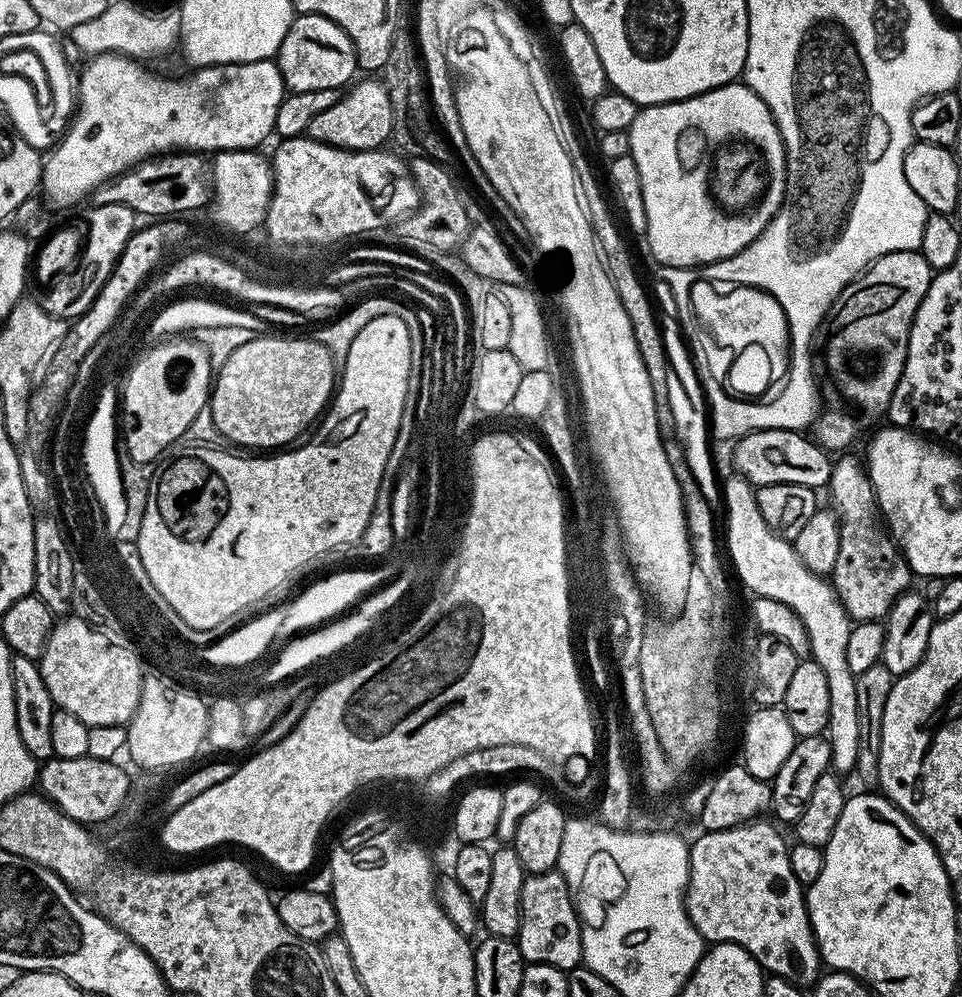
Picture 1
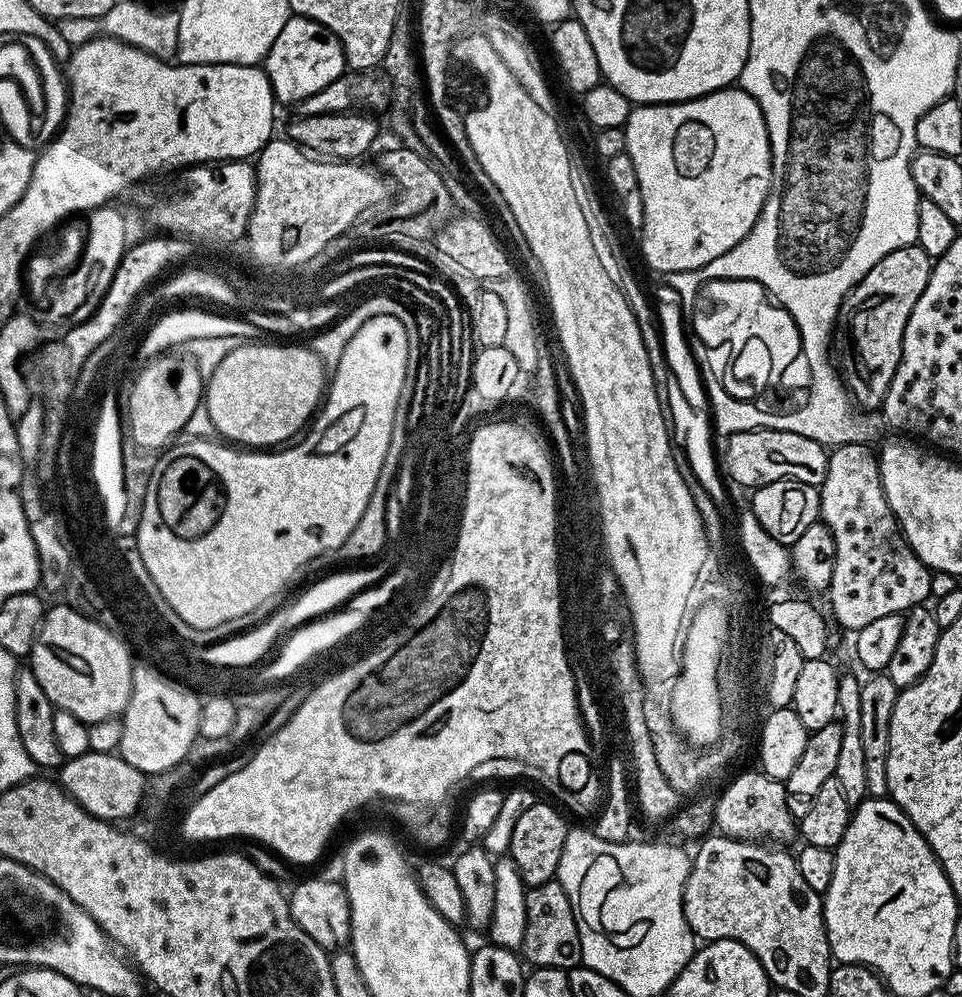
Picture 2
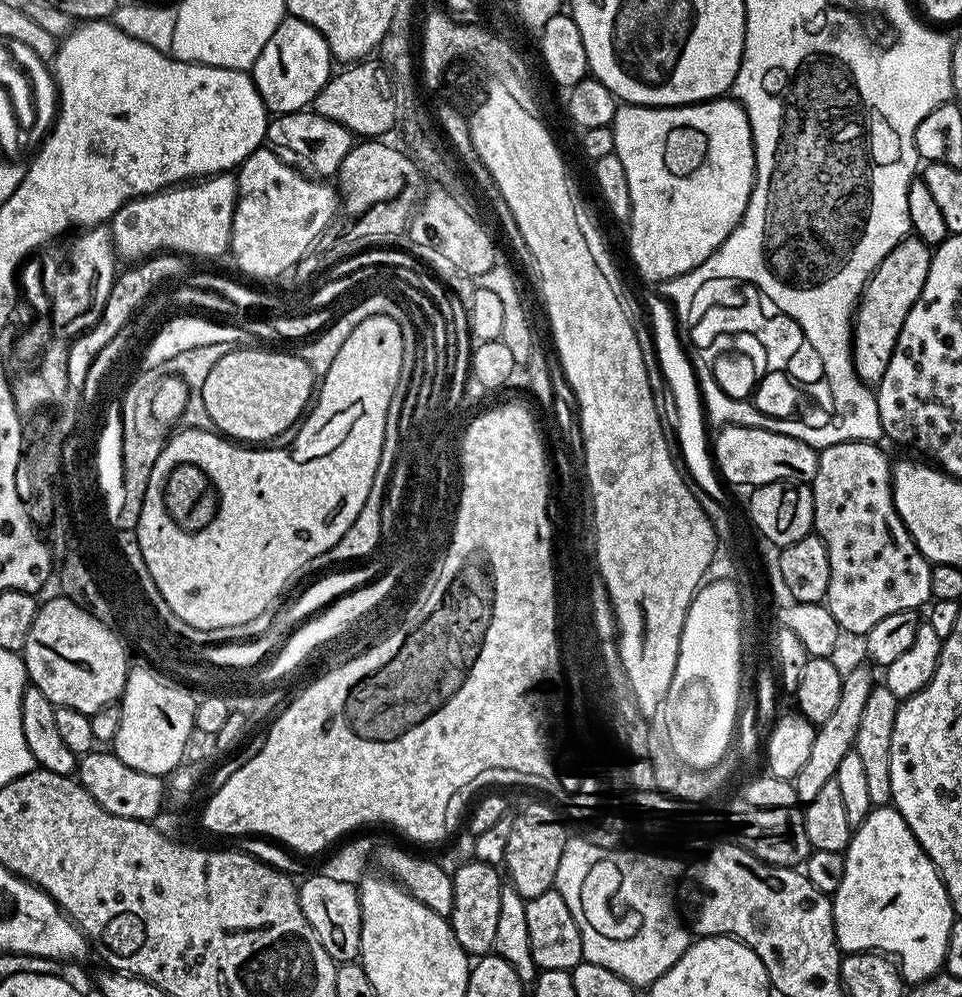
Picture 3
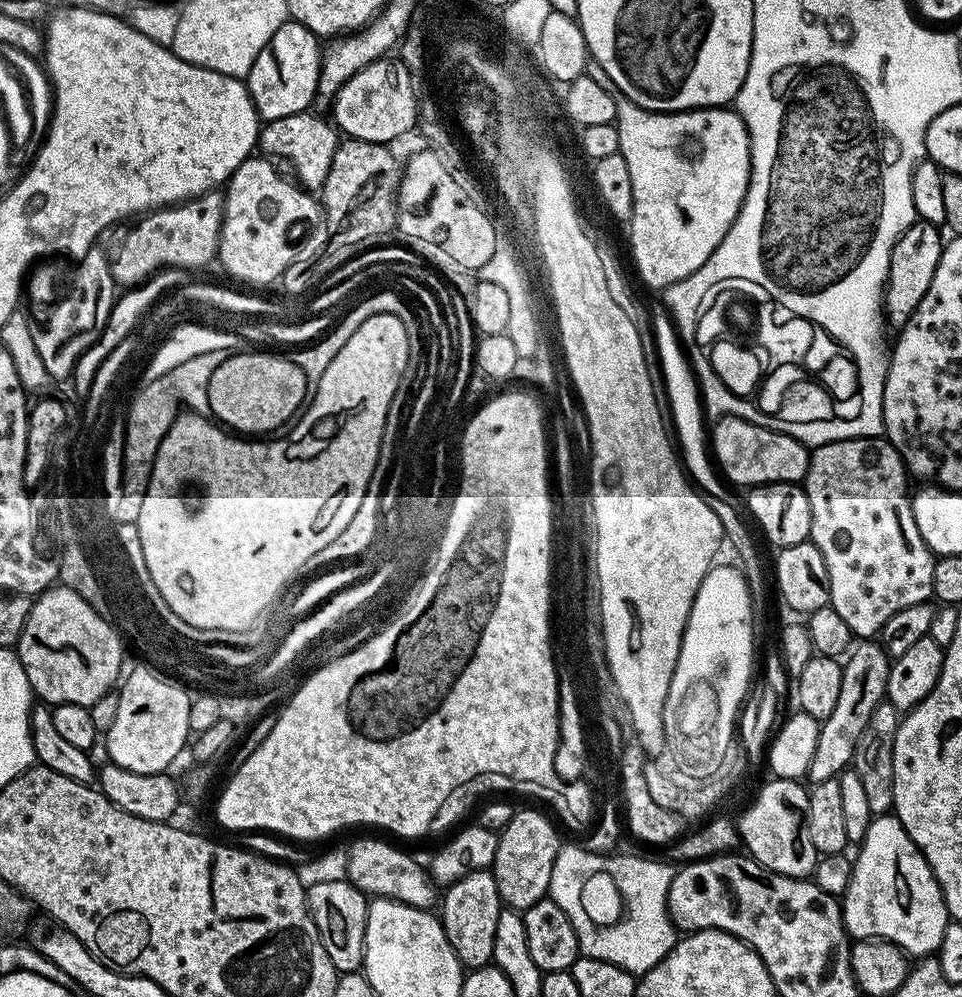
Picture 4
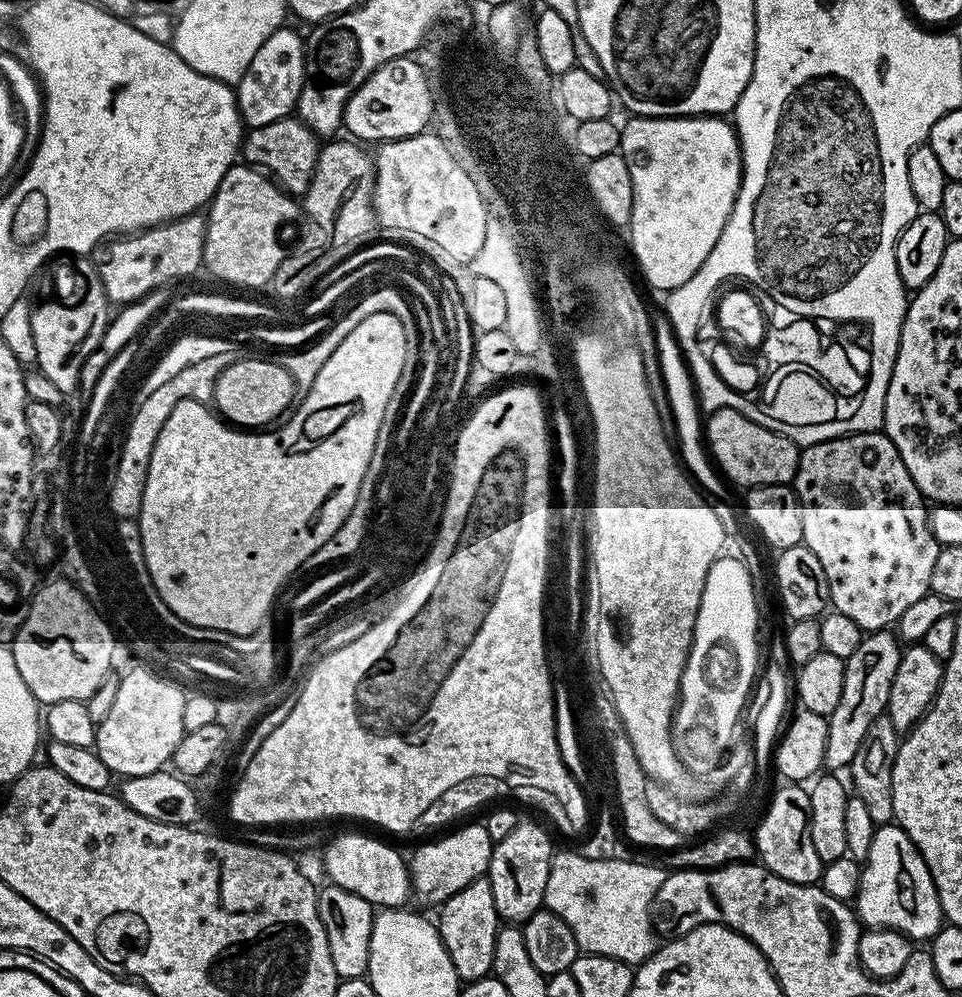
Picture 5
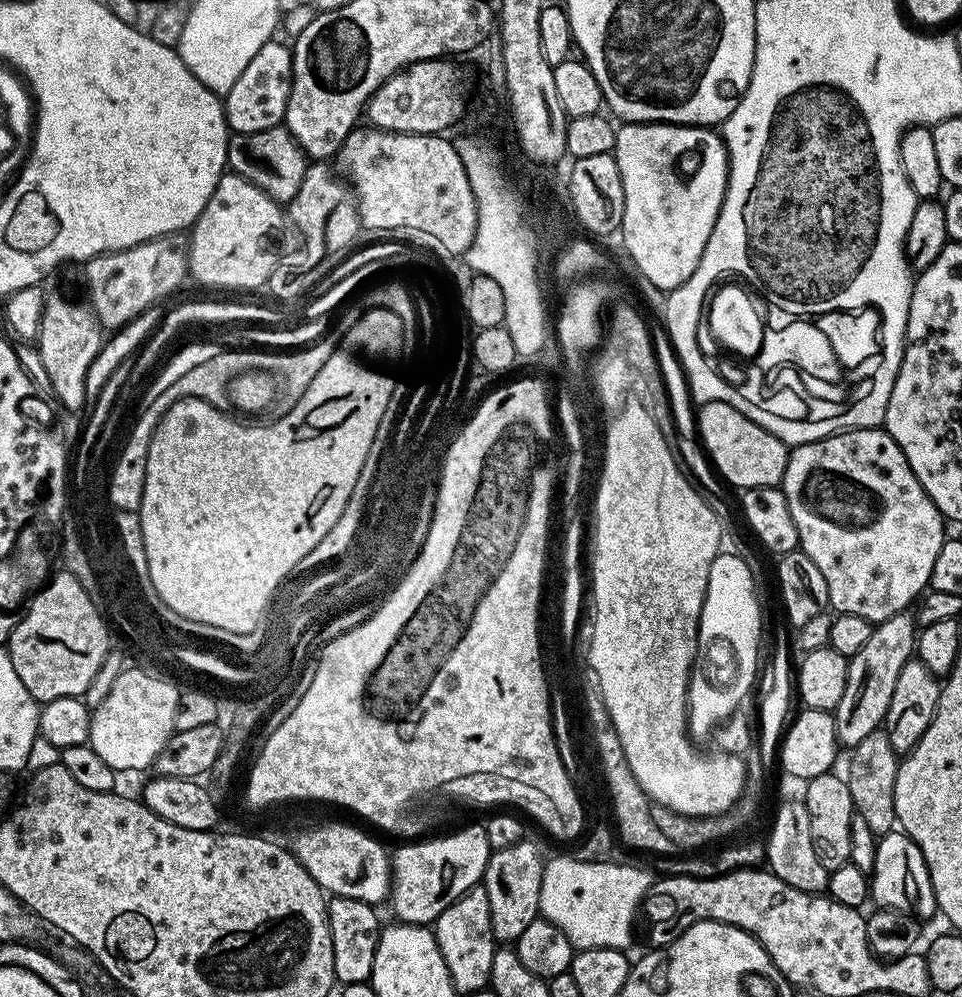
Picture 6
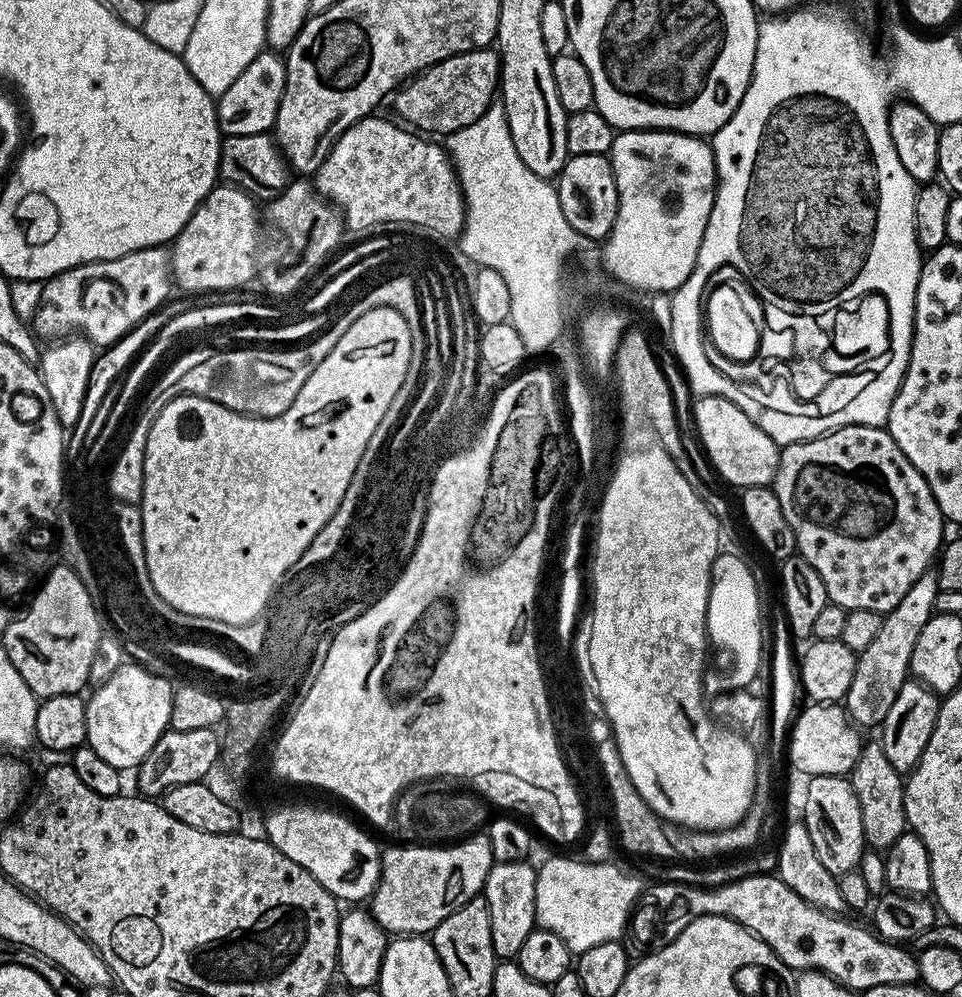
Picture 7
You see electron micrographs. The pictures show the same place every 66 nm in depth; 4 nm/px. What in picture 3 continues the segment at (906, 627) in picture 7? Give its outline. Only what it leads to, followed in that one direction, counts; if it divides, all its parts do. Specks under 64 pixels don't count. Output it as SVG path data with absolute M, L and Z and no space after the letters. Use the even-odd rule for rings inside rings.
M856 668L852 673L844 676L838 707L834 709L834 714L830 714L830 718L826 718L824 724L816 728L814 746L810 746L810 758L806 758L802 770L798 770L798 774L790 781L801 805L814 802L815 796L822 791L822 786L826 786L826 782L836 779L836 771L842 758L846 758L846 754L855 749L858 722L862 722L862 710L866 707L866 700L870 698L873 687L872 676L864 668Z

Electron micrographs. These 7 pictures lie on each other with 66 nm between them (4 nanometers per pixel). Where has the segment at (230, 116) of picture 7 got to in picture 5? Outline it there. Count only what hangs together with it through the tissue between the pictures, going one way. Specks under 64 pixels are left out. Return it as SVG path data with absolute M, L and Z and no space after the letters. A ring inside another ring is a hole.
M281 26L262 42L262 46L258 46L254 62L250 62L246 74L234 88L240 119L248 128L270 126L270 122L278 122L295 113L304 85L305 43L305 37L299 31Z

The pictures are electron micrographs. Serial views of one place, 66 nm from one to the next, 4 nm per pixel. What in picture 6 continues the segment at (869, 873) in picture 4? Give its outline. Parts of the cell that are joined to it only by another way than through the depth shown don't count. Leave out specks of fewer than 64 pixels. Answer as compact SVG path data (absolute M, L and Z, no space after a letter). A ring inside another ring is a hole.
M893 830L879 837L876 845L876 857L874 858L874 870L870 874L870 896L873 901L877 900L880 908L893 908L896 912L906 912L910 916L925 918L924 916L936 916L936 895L930 882L928 867L924 861L922 850L902 830Z

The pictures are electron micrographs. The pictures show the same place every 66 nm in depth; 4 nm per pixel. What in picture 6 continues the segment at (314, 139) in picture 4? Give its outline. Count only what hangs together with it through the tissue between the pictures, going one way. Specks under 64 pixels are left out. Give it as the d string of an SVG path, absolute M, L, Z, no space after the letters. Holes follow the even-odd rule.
M277 126L254 134L237 132L228 137L227 167L235 175L249 180L281 206L288 206L302 184L310 161L287 128Z

